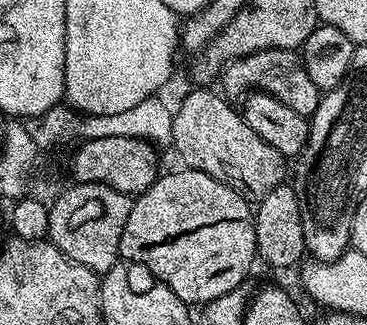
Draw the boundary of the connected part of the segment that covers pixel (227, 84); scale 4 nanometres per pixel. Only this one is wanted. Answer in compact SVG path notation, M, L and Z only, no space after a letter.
M260 50L242 58L234 58L222 69L219 75L220 82L220 89L229 96L245 96L250 92L273 94L274 97L283 100L287 108L295 108L299 116L307 119L313 117L321 103L322 91L317 90L311 76L307 76L307 68L303 68L297 50Z

